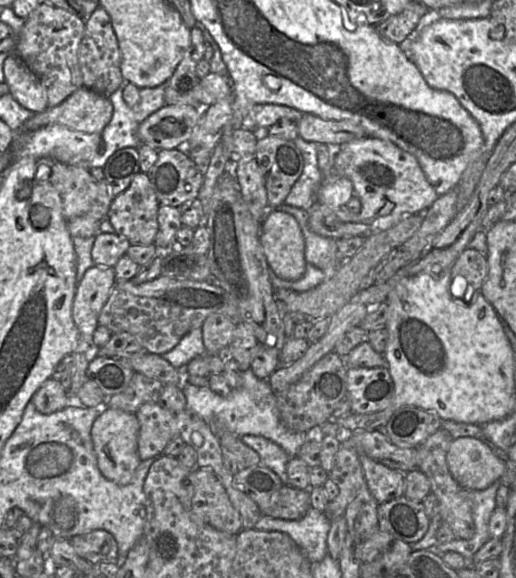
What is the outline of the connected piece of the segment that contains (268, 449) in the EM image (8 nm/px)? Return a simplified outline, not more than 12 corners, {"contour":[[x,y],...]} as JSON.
{"contour":[[255,435],[240,440],[259,455],[269,468],[289,485],[290,457],[279,445]]}

